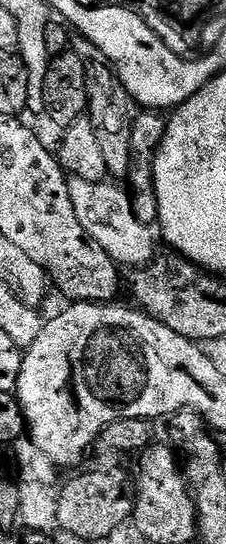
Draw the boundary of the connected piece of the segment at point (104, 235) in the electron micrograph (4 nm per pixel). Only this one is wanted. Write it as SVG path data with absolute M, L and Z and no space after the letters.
M71 178L68 193L72 197L72 209L76 209L76 217L80 217L80 225L84 225L88 237L92 237L92 241L96 241L96 245L100 245L115 263L129 269L145 267L156 254L154 231L136 219L129 194L117 186L121 187L114 181L97 183Z

